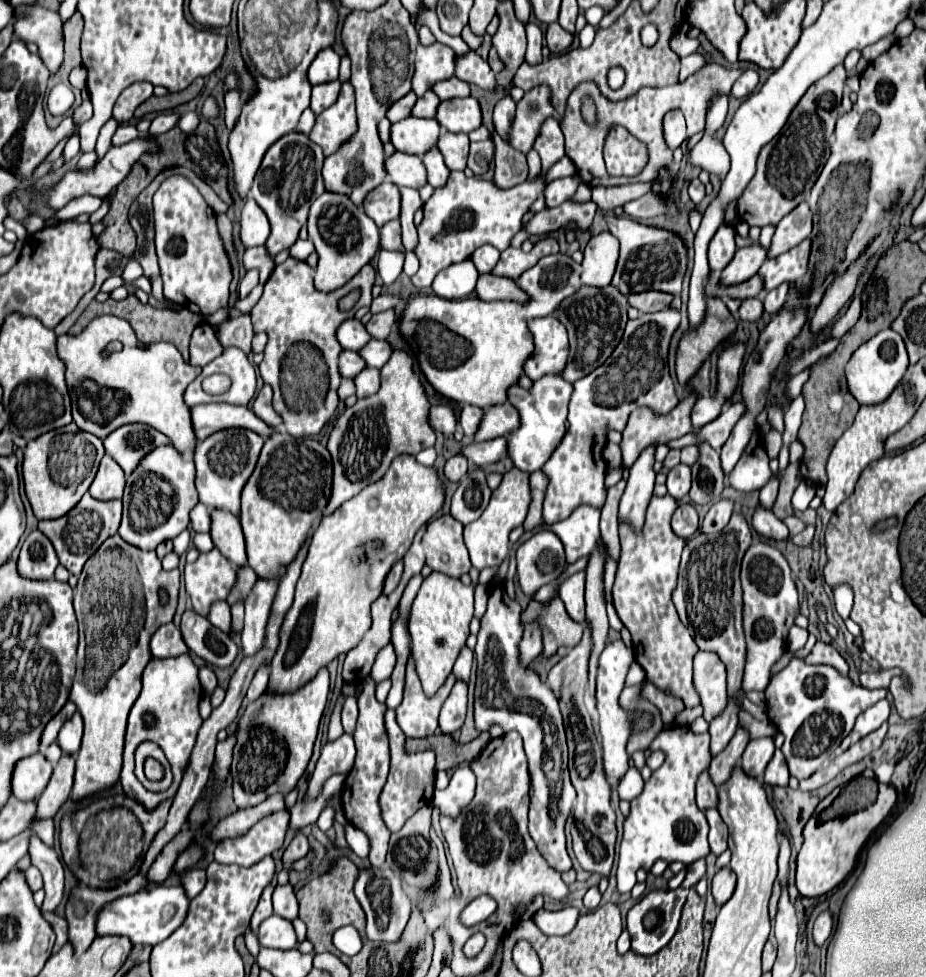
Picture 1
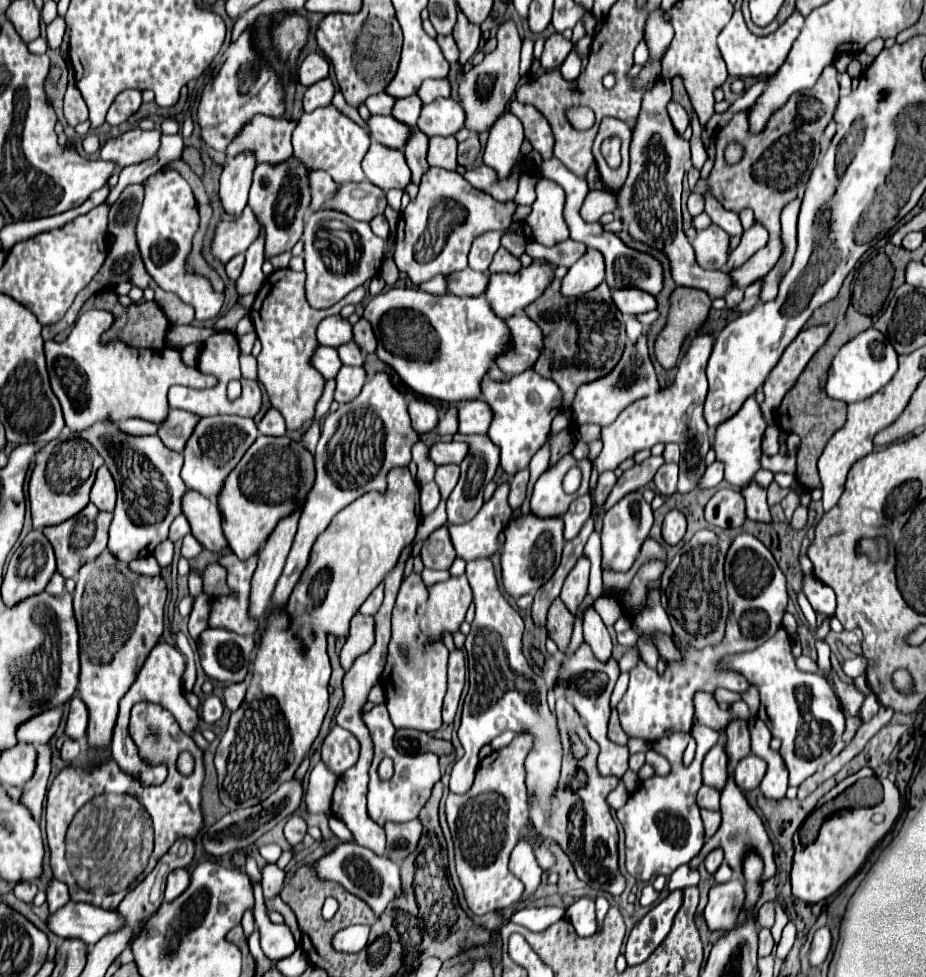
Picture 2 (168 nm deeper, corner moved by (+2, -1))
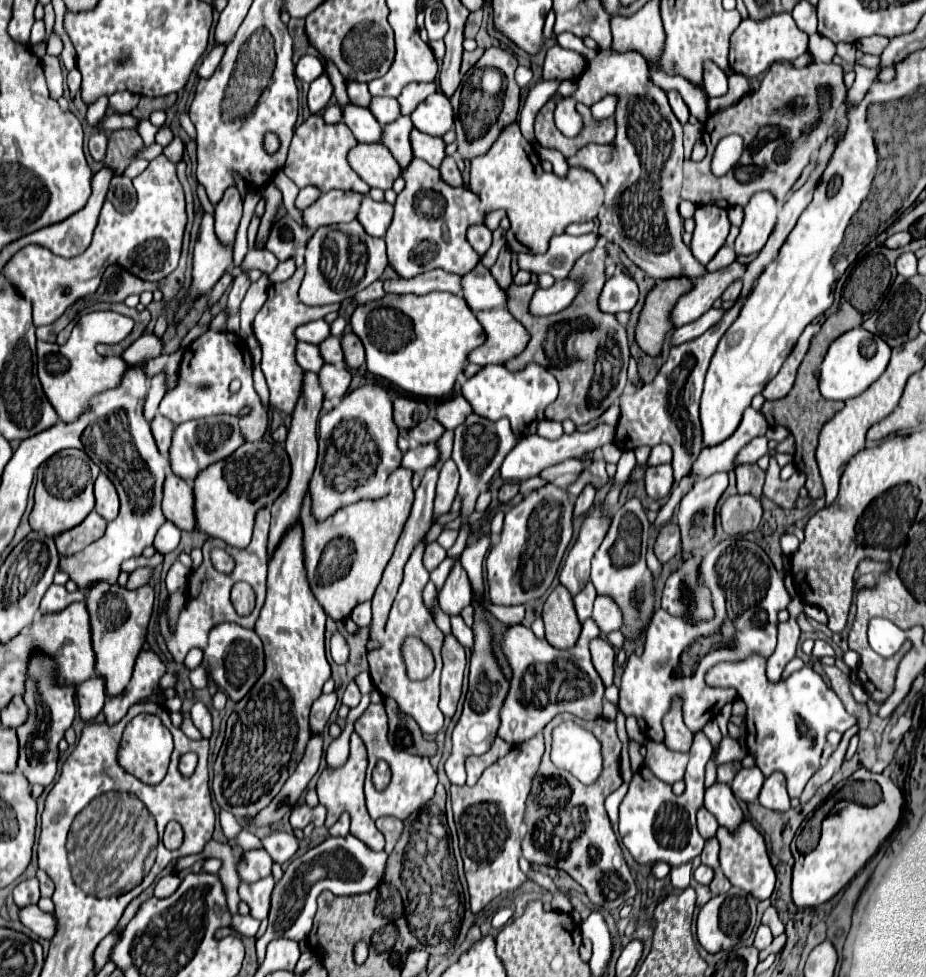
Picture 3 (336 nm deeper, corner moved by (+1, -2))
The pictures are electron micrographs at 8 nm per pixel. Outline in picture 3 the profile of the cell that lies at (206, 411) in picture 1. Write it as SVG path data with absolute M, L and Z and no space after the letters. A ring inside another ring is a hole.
M156 414L156 418L152 420L152 432L154 432L154 438L156 438L156 444L158 444L158 450L168 456L168 450L172 446L172 436L174 436L174 428L176 424L172 420L168 420L166 416L160 416Z

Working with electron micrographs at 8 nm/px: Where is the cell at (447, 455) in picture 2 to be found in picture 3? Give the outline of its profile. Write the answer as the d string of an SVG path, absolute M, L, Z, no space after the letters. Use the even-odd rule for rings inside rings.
M414 444L404 456L402 456L402 466L410 468L412 472L422 474L426 468L438 464L440 460L440 450L438 444Z

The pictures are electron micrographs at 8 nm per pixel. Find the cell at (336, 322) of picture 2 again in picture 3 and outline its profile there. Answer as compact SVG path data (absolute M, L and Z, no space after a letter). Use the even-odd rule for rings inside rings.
M314 320L308 324L302 324L296 332L300 342L308 342L308 344L320 344L330 336L330 324L326 320Z

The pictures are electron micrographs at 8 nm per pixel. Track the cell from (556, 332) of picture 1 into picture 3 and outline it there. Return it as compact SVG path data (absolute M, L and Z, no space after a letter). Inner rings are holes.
M496 308L476 314L486 332L486 344L470 352L470 362L478 366L506 364L514 356L522 354L530 342L528 330L506 310Z

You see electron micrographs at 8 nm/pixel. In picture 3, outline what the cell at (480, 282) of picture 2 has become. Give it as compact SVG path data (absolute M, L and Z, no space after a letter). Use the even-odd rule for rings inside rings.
M430 270L422 276L410 278L410 280L386 280L384 282L386 292L394 294L430 294L430 292L450 292L450 294L462 294L462 276L446 272L446 270Z

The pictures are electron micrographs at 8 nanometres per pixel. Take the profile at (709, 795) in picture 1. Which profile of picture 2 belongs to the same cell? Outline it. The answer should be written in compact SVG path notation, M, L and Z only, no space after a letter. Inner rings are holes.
M701 811L701 817L705 823L705 839L709 839L715 835L715 831L721 825L721 813L719 811Z

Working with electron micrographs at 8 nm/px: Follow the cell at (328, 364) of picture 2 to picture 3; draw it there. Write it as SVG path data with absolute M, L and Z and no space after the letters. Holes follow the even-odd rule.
M300 342L298 348L296 348L296 362L306 370L306 372L320 372L320 368L324 366L324 358L318 350L318 346L314 344L306 344L306 342Z

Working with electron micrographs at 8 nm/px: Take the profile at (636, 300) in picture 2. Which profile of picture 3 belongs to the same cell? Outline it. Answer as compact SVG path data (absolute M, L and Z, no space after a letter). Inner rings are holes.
M616 272L612 278L606 280L600 296L602 312L610 314L630 312L636 306L636 302L638 302L638 286L632 278Z

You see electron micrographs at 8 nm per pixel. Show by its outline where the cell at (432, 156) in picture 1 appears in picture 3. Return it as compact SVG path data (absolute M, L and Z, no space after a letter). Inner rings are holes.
M410 116L398 118L394 124L384 126L386 132L382 134L382 142L390 148L394 158L402 168L408 168L414 154L412 154L412 144L410 144L410 132L414 130L414 124Z

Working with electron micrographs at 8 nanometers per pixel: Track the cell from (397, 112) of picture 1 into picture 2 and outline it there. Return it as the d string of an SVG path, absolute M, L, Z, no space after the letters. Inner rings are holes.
M387 93L371 95L369 99L365 99L365 105L367 105L367 109L369 109L373 115L391 115L393 103L395 103L395 99L393 99L391 95L387 95Z

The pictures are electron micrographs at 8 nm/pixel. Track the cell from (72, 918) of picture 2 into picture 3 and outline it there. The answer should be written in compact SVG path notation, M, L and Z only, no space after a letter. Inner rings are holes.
M36 904L20 910L20 922L24 926L28 926L34 934L38 934L40 938L46 938L46 940L50 940L50 936L54 936L54 932L58 930L56 914L42 912Z

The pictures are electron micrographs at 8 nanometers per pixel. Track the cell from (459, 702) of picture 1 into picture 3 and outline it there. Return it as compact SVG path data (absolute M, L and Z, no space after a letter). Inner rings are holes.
M446 636L442 646L442 696L440 696L440 710L446 718L452 718L460 700L462 692L462 678L466 668L466 652L454 636Z

